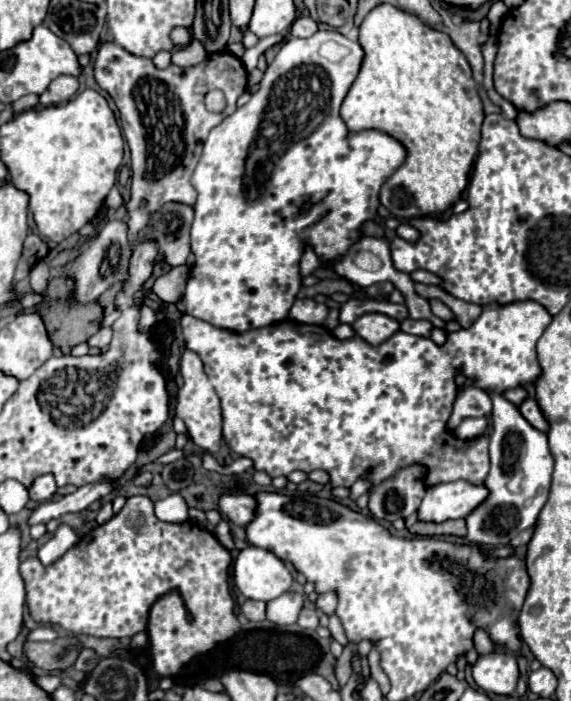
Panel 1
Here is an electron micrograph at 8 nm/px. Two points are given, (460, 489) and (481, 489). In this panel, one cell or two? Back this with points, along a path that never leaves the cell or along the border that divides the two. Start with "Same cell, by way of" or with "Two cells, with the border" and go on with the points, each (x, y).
Same cell, by way of (464, 485), (479, 491)

